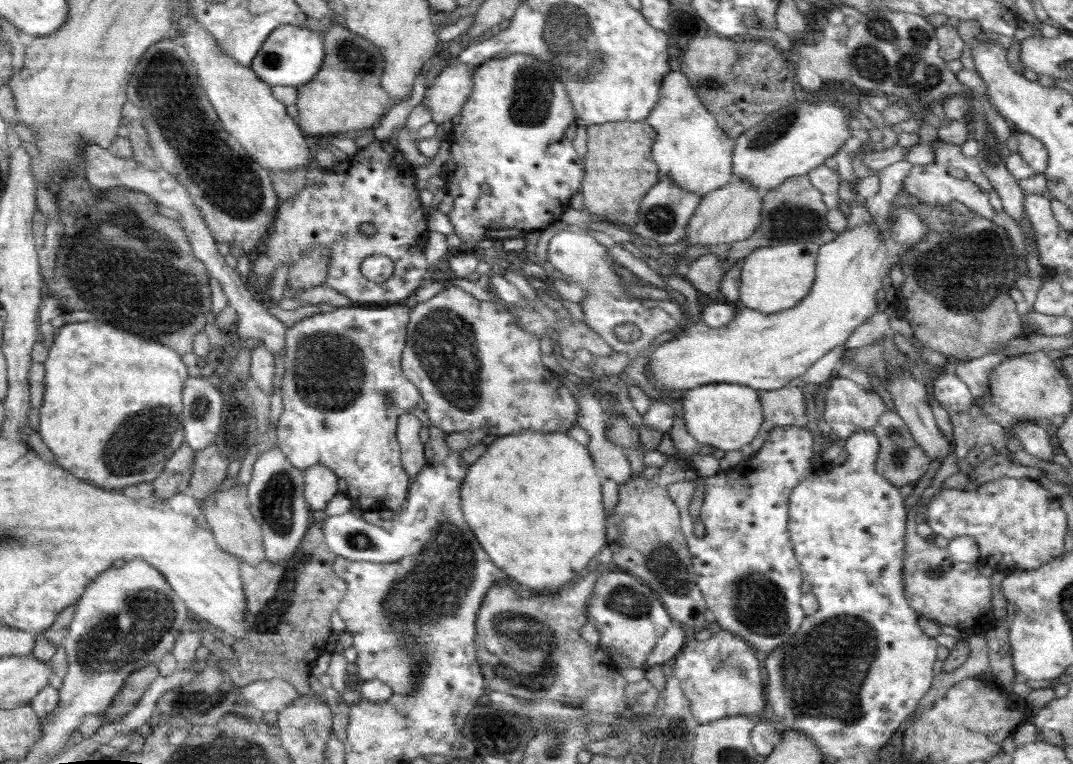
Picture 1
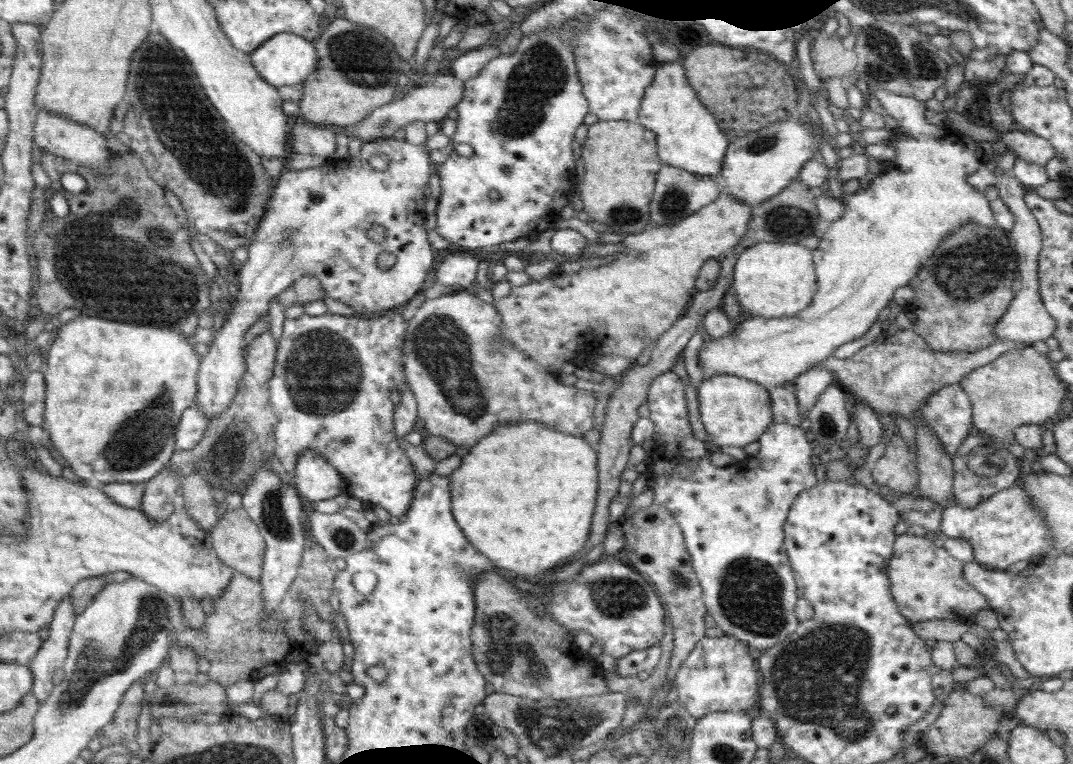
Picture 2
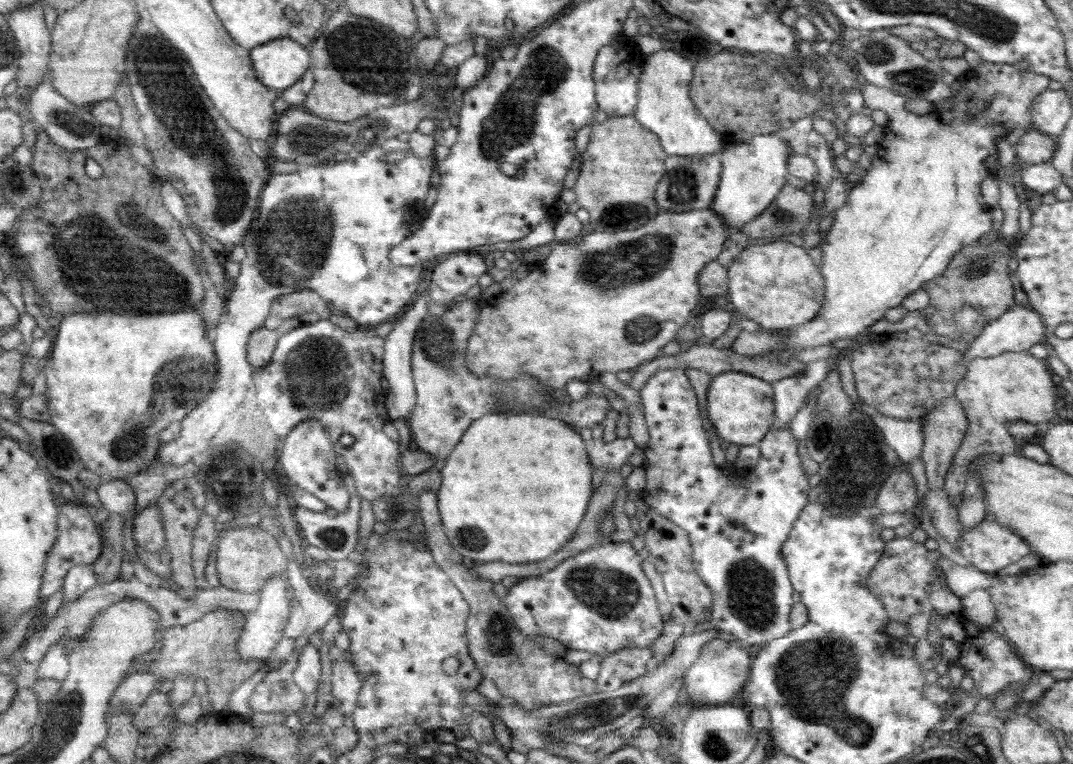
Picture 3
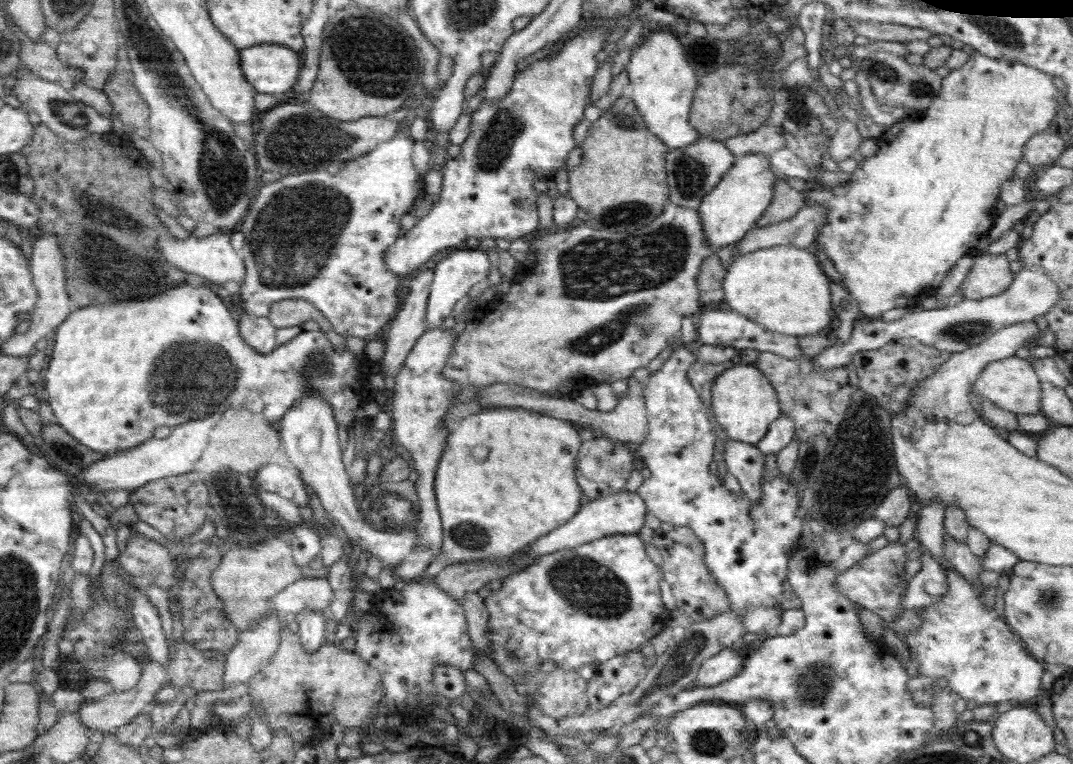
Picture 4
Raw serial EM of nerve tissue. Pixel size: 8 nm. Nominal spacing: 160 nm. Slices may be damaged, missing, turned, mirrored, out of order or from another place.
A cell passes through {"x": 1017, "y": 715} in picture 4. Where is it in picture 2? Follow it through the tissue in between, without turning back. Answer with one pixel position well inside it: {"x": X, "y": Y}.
{"x": 1031, "y": 750}

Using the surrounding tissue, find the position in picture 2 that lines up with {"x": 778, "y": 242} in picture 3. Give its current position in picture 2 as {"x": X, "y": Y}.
{"x": 778, "y": 242}

